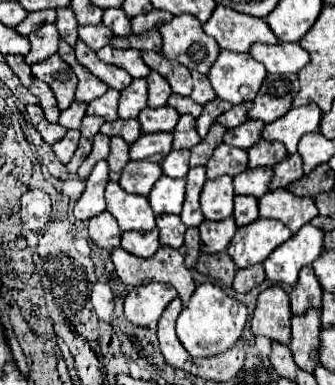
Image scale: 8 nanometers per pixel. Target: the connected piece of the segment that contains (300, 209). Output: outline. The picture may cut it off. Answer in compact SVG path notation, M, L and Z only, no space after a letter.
M276 190L264 194L260 202L260 216L280 220L294 234L318 216L318 208L312 198L296 198L288 190Z

